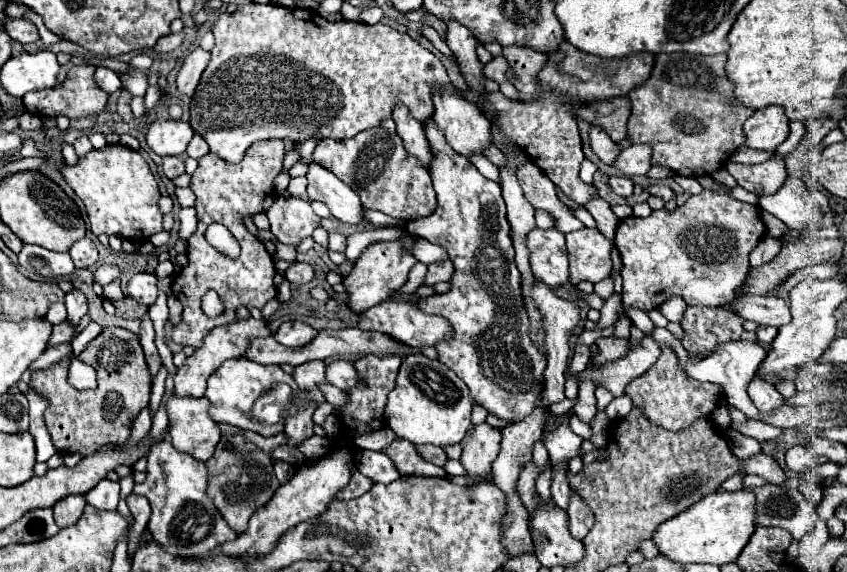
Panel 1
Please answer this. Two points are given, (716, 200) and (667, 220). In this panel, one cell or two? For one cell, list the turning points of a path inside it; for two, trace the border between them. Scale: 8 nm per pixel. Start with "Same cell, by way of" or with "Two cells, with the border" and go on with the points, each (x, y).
Same cell, by way of (675, 222)

